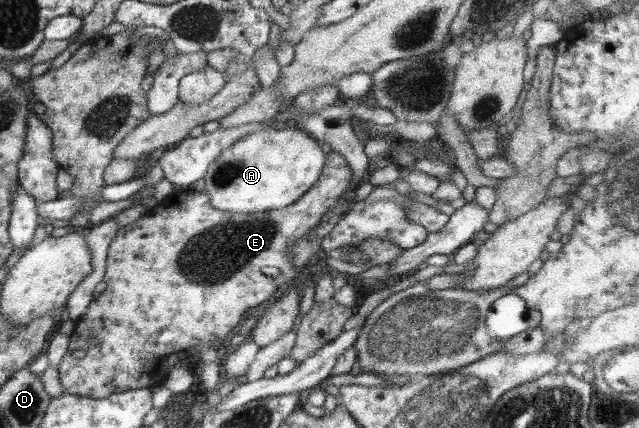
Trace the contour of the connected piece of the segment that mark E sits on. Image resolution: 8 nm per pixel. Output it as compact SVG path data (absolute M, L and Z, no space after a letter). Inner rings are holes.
M332 149L328 154L328 159L325 159L325 161L326 164L322 169L322 174L310 187L310 190L307 190L296 202L280 210L246 214L238 214L236 212L227 213L222 210L216 210L210 205L210 195L208 195L208 191L206 191L205 188L200 192L195 189L182 188L180 190L174 190L169 196L158 202L156 206L150 206L147 214L142 215L136 222L126 224L124 228L119 228L107 253L105 263L106 271L103 277L103 282L106 283L106 290L104 290L103 294L101 293L98 298L92 300L92 303L88 306L87 314L82 314L82 320L78 320L78 322L75 323L74 330L69 336L67 356L59 365L58 376L63 392L93 399L106 398L114 393L126 392L127 390L138 388L150 388L155 385L158 386L158 384L164 382L170 370L180 362L183 362L183 364L193 372L193 368L195 368L195 351L199 350L202 343L216 341L220 345L224 344L228 337L237 331L240 322L242 322L242 314L244 314L248 308L254 308L254 306L265 303L277 292L280 286L293 280L298 270L296 270L293 262L291 262L291 250L289 249L296 244L299 239L302 239L306 234L312 232L313 228L318 226L322 221L323 216L332 209L332 206L338 204L338 200L342 198L342 194L349 192L348 188L350 188L350 184L352 184L353 173L346 159L344 159L338 151ZM264 267L278 268L280 275L266 276L266 274L262 272L262 268ZM91 337L95 337L97 341L90 343L89 340ZM76 350L83 350L86 353L84 354L84 358L74 358L74 352L76 352Z

